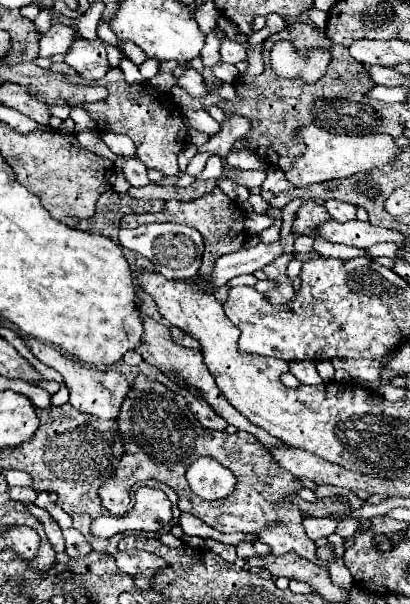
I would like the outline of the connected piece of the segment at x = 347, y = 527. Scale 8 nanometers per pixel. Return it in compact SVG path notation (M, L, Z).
M346 518L346 520L340 520L338 522L338 528L336 528L336 534L342 536L342 538L348 538L356 532L358 528L358 520L356 518Z

